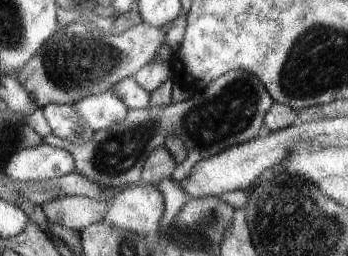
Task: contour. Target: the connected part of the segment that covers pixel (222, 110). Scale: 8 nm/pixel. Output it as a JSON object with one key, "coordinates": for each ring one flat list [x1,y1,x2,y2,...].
{"coordinates":[[239,68,224,73,204,90,193,93,182,102,130,109,122,122,96,131,87,143,77,145,53,133,42,138,41,143,51,143,52,146,66,149,74,157,75,173,107,189,137,183,141,179,147,156,156,147,163,146,168,135,173,134,187,148,187,157,175,167,171,175,172,179,180,183,189,177,196,163,257,137,265,114,273,104,273,98,261,80,254,73]]}

